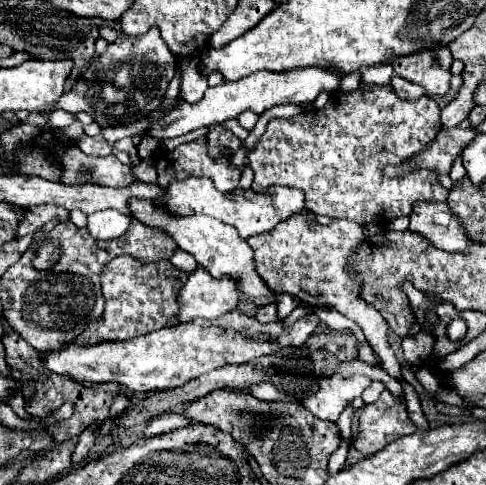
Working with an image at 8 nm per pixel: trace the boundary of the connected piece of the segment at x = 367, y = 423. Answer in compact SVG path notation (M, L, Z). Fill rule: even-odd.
M385 390L377 402L365 404L363 408L355 410L353 416L353 446L363 452L363 456L373 456L375 452L383 450L387 444L391 444L395 438L413 434L417 426L411 422L407 414L407 402L405 396L393 396L389 390Z

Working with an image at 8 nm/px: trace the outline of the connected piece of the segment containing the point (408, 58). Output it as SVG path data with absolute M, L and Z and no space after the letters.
M447 46L421 50L395 58L393 70L397 76L415 82L427 90L429 96L443 96L449 90L453 56Z

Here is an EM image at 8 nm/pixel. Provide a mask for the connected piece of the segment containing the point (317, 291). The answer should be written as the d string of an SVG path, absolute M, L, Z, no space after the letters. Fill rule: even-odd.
M295 214L287 222L281 222L279 226L269 230L267 234L251 236L247 240L255 252L255 262L261 278L273 290L297 296L301 302L311 306L331 306L339 310L345 318L355 320L373 350L379 354L383 368L393 378L401 378L401 366L389 344L389 326L385 318L361 298L361 274L347 270L349 258L365 240L363 228L359 224L351 220L337 220L329 226L307 224L303 214Z

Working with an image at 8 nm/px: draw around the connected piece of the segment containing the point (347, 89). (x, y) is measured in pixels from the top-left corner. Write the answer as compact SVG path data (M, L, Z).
M354 71L343 78L341 82L341 91L344 93L350 93L356 90L361 84L361 73L360 71Z

